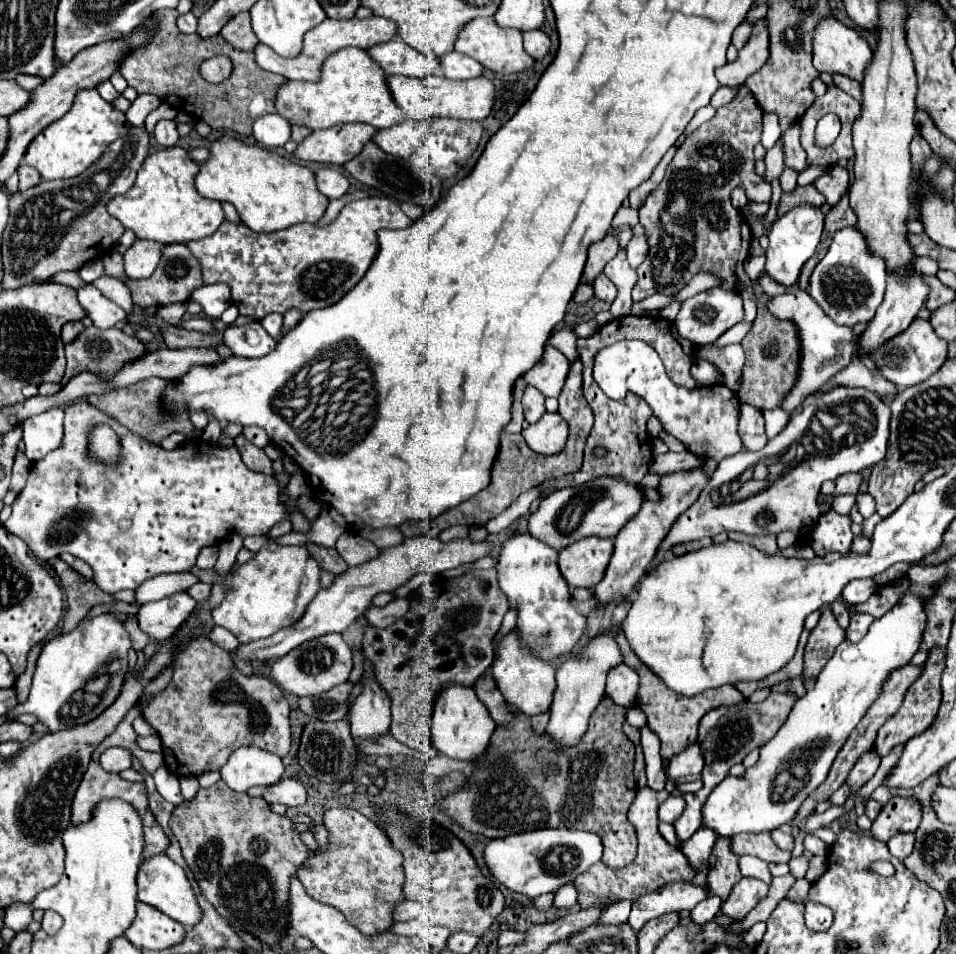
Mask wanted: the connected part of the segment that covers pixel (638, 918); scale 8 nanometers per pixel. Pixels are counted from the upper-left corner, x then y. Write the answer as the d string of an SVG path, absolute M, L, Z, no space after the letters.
M692 881L668 883L668 887L660 887L660 891L652 891L636 899L630 913L630 925L638 933L646 921L660 917L664 913L692 909L708 895L708 885L694 885Z

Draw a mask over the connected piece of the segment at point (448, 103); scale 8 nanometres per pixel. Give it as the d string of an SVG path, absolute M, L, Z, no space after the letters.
M388 77L390 93L396 105L404 111L406 119L434 119L434 117L450 117L450 119L472 119L484 121L494 103L494 85L486 77L476 77L468 81L450 81L446 77Z

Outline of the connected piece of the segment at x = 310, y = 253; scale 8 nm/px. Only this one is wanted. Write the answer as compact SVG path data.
M366 197L366 199L356 199L356 201L346 203L344 209L340 211L338 219L336 219L334 223L330 223L328 227L318 227L318 225L312 225L312 223L298 223L298 225L294 225L294 227L290 227L290 229L284 229L284 231L276 231L276 233L256 233L256 235L254 235L254 231L250 231L244 223L234 225L234 223L230 223L230 221L224 221L222 227L220 227L214 235L204 237L204 239L198 239L198 241L190 241L190 243L186 243L186 245L188 245L188 249L192 251L192 255L194 255L194 257L200 261L200 265L202 265L204 283L208 283L208 285L210 285L210 283L226 283L226 285L230 287L230 291L232 291L232 303L238 307L240 315L248 315L248 317L260 321L260 319L264 319L268 313L286 313L286 311L292 309L292 307L294 307L294 309L300 309L302 313L308 313L308 311L312 311L312 309L324 309L324 307L334 305L334 303L336 303L338 299L342 299L352 287L358 285L358 281L364 277L364 273L368 271L370 263L374 261L374 257L376 257L376 253L378 253L378 237L376 237L376 233L378 233L380 229L406 229L406 227L410 227L410 225L412 225L412 219L406 217L406 215L402 213L398 201L388 199L388 197Z

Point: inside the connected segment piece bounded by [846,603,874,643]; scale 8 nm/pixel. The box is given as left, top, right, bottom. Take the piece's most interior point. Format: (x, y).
(859, 622)

